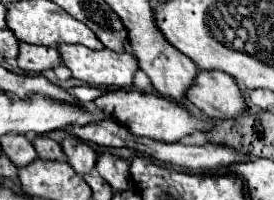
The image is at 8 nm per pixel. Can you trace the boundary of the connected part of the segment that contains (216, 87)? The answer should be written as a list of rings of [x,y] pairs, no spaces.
[[[200,71],[186,97],[210,119],[238,119],[246,111],[236,79],[222,71]]]

